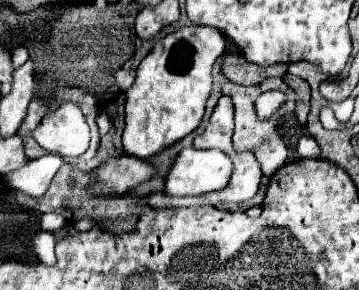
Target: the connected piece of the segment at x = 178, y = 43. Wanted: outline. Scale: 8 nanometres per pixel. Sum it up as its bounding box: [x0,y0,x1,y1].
[123,25,227,159]

